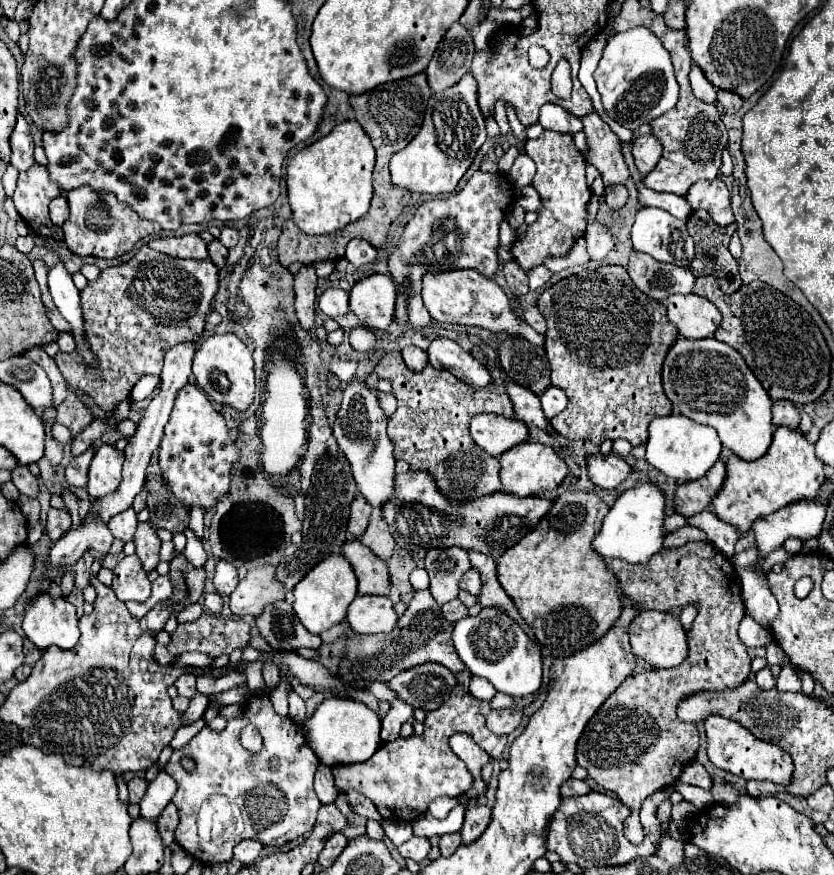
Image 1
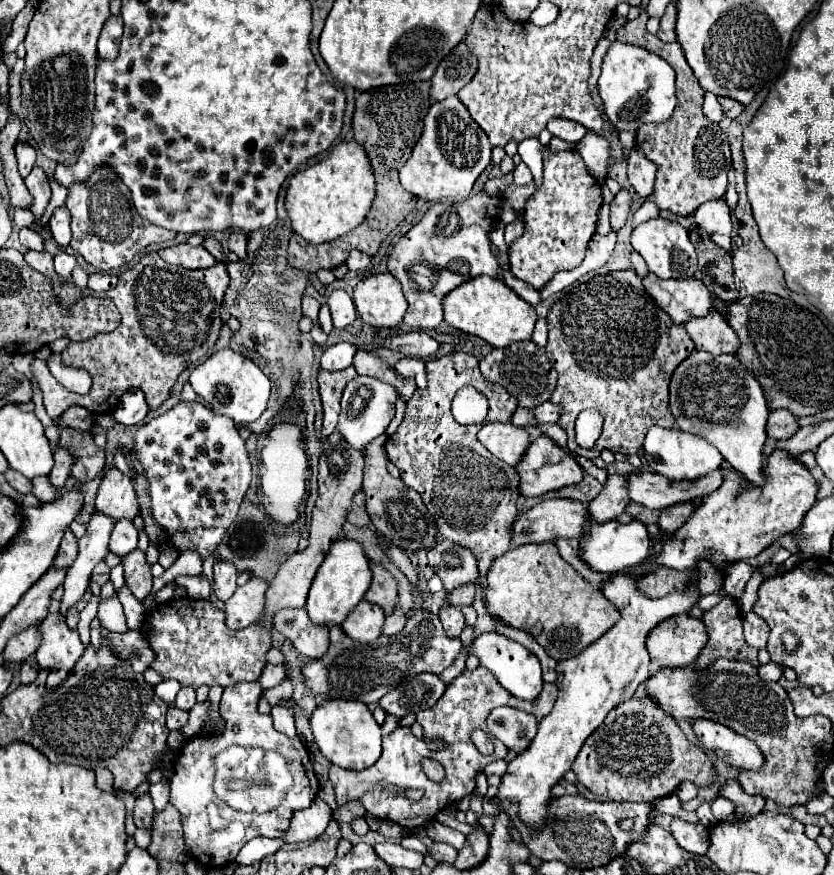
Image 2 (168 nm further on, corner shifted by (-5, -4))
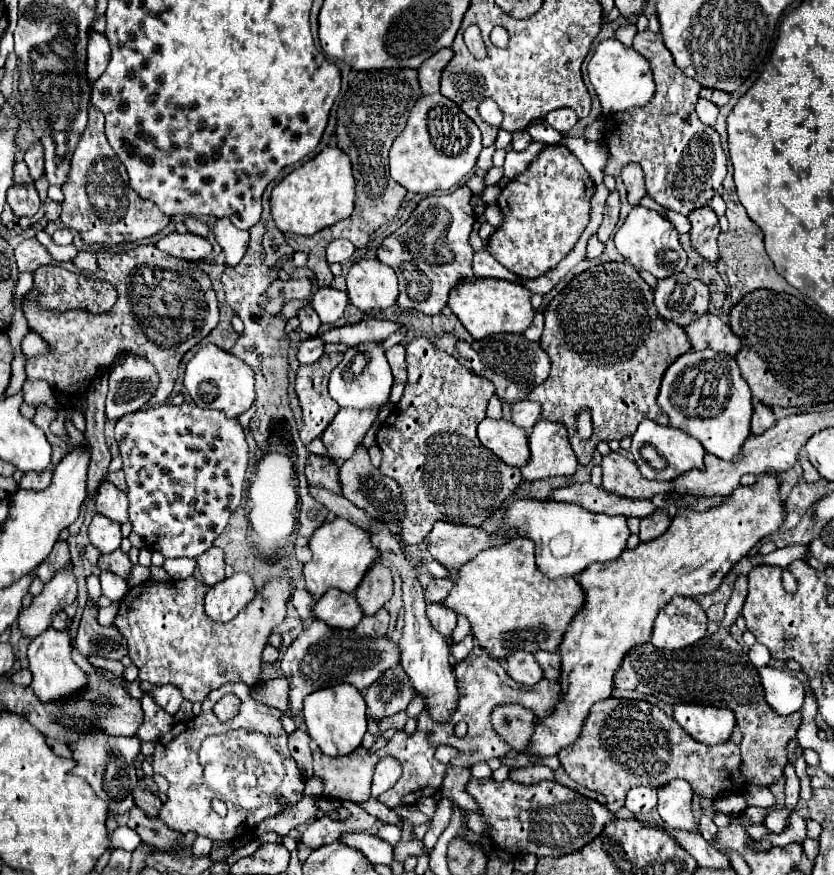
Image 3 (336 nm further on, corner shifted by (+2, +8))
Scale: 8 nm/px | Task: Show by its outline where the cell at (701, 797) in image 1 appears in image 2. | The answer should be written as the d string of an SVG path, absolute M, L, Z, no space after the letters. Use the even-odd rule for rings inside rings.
M717 797L717 799L713 799L713 803L711 803L711 811L713 811L713 815L717 817L717 821L723 821L723 819L727 819L727 817L735 811L735 805L733 805L731 801L723 799L723 797Z

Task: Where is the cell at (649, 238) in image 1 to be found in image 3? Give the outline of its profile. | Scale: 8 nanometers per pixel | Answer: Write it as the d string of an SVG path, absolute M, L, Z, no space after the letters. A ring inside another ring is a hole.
M642 205L632 207L626 221L614 235L614 245L618 253L630 261L632 267L636 267L638 271L650 271L656 279L672 277L686 267L686 253L678 243L678 231L674 229L674 225L660 213L650 211Z

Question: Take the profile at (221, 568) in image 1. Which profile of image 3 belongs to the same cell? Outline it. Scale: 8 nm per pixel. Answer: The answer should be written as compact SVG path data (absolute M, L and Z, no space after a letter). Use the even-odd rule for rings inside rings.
M212 547L206 553L202 553L200 557L196 557L196 563L198 563L202 579L208 587L212 587L224 579L224 555L218 547Z

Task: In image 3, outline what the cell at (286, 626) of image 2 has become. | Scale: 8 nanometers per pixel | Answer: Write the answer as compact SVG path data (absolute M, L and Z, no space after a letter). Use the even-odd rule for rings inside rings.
M296 589L292 593L292 603L296 607L296 611L300 613L300 617L304 621L312 619L312 605L314 605L314 597L306 591L306 589Z

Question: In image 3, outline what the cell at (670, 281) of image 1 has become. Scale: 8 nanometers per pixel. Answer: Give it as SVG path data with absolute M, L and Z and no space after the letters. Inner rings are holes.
M678 273L658 281L654 291L654 305L662 319L680 327L688 327L696 317L708 313L710 293L702 281Z

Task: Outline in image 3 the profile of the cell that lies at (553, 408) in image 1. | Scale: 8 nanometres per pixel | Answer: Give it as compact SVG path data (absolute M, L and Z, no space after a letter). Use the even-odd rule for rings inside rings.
M528 399L518 401L512 405L512 423L522 429L532 429L534 423L540 419L540 405Z

